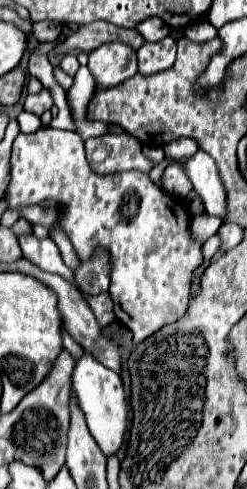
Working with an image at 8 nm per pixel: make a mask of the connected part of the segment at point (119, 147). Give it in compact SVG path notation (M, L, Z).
M127 132L89 138L85 141L85 151L91 168L99 174L111 174L123 170L139 170L149 174L149 170L155 166L141 152L141 144Z

